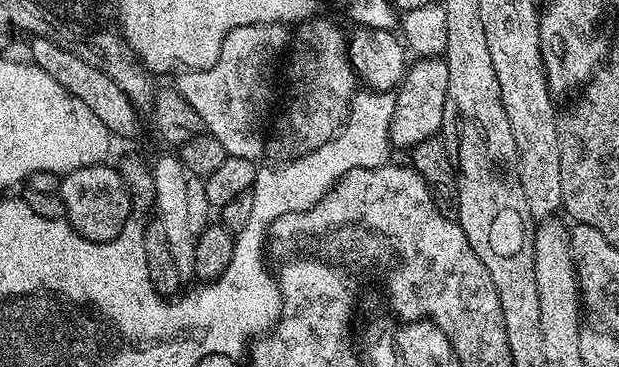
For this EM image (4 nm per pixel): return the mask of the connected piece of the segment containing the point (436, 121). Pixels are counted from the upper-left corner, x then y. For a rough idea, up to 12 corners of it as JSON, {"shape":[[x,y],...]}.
{"shape":[[418,58],[394,97],[390,144],[442,131],[448,66]]}

